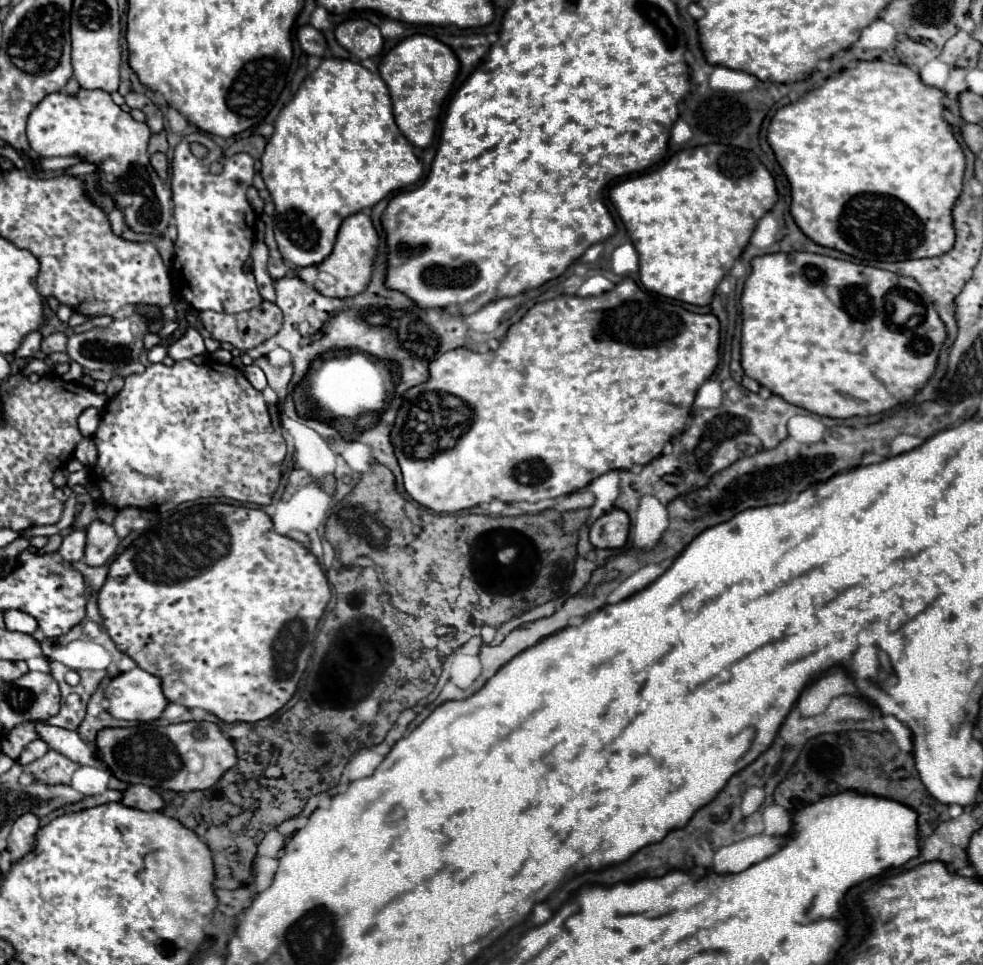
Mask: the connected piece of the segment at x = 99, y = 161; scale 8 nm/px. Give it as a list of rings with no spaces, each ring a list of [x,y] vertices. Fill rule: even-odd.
[[[84,91],[76,97],[64,93],[50,93],[28,119],[30,149],[42,157],[56,155],[84,155],[98,165],[100,191],[112,195],[118,209],[122,209],[126,225],[136,233],[166,233],[170,219],[170,189],[156,175],[146,151],[150,129],[124,113],[106,91]]]

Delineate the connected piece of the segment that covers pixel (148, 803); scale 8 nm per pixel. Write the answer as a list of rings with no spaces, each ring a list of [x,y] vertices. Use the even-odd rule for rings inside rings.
[[[128,785],[122,797],[122,803],[126,807],[134,807],[140,811],[160,811],[164,807],[162,797],[146,785]]]

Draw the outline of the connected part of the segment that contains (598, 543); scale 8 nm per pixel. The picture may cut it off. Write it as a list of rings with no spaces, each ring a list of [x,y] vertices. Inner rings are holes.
[[[614,507],[602,513],[590,525],[590,543],[600,549],[606,549],[606,547],[618,549],[628,539],[628,527],[630,527],[630,521],[628,521],[626,511]]]

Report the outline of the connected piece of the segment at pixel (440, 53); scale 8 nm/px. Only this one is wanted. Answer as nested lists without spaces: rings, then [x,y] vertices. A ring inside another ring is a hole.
[[[412,35],[400,41],[394,49],[390,49],[382,57],[378,65],[378,73],[392,97],[394,117],[400,131],[406,139],[416,147],[428,147],[436,129],[436,121],[442,109],[442,103],[456,79],[458,73],[458,59],[454,57],[452,49],[428,35]]]

